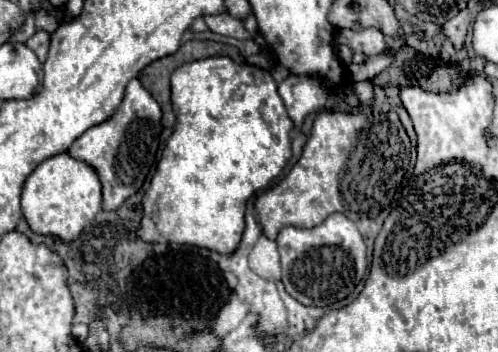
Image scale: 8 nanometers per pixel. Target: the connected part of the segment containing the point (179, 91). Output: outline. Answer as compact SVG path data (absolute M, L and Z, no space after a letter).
M226 56L188 62L174 70L170 84L176 128L162 152L150 188L142 198L144 212L138 236L152 244L166 238L170 244L188 244L218 254L232 254L244 232L244 210L248 198L256 190L266 188L270 180L284 170L292 156L290 130L294 128L294 122L278 96L270 72L262 72L250 64L238 64Z

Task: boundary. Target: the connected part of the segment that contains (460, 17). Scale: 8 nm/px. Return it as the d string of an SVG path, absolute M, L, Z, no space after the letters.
M460 10L452 20L448 20L442 30L444 34L452 40L452 44L456 48L462 48L464 46L464 40L466 40L466 32L468 32L468 26L472 22L472 16L468 10Z

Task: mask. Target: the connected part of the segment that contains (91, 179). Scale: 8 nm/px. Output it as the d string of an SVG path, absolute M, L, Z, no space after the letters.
M68 152L46 158L28 176L22 190L22 212L36 234L54 234L70 242L102 210L102 186L96 170Z

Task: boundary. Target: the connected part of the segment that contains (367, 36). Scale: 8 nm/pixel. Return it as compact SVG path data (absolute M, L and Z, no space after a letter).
M364 28L364 30L336 30L336 42L346 44L352 52L364 52L366 56L380 54L388 50L388 42L384 34L376 28Z

